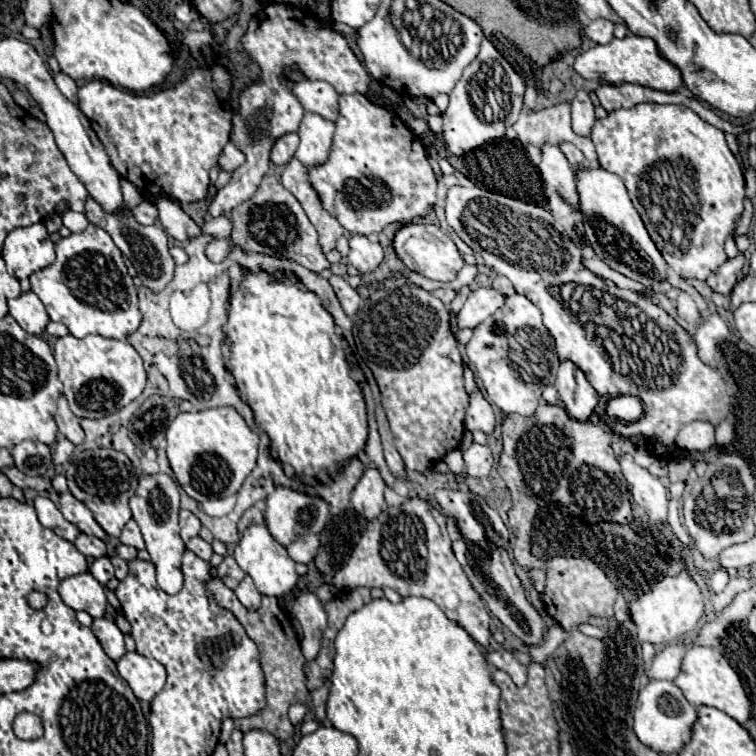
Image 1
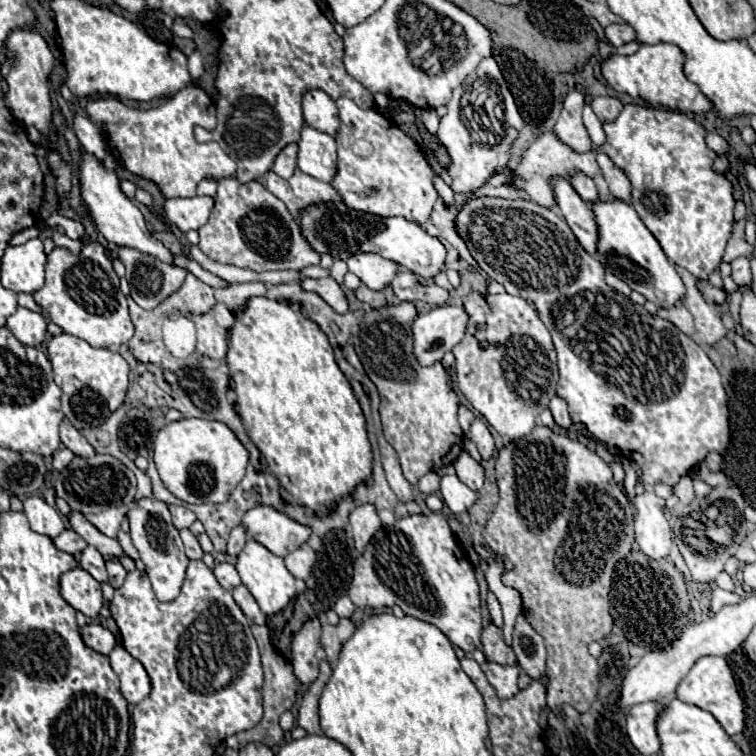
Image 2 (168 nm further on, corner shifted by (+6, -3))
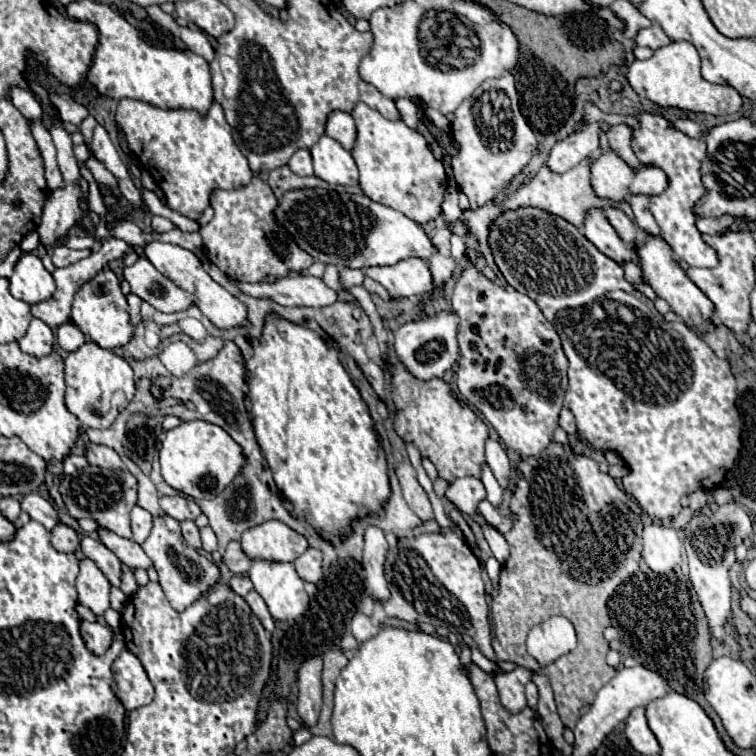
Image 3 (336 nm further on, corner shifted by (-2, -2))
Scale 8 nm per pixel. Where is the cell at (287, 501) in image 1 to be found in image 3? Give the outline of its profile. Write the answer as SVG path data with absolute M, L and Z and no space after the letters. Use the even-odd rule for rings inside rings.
M267 520L243 532L241 546L249 558L267 558L275 562L293 562L309 544L307 538L281 520Z

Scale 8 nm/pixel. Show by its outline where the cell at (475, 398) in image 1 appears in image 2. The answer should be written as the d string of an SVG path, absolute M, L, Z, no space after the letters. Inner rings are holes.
M475 419L475 423L471 425L469 439L475 443L475 447L477 447L477 451L479 451L479 455L481 455L483 461L489 461L493 457L495 443L493 443L493 437L491 437L487 425L481 419Z

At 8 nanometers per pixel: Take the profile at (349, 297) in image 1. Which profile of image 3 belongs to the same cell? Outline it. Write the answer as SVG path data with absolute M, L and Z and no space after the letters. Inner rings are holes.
M285 276L281 280L277 280L275 284L243 284L237 282L239 290L243 290L249 296L255 298L273 298L275 302L283 304L283 306L331 306L337 302L337 292L333 288L329 288L321 278L309 278L309 276Z

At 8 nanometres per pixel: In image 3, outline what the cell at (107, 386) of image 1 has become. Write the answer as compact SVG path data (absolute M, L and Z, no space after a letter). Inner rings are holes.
M85 342L79 350L65 358L65 404L71 414L87 428L109 428L121 410L125 410L135 394L133 368L113 350L105 350L95 342Z

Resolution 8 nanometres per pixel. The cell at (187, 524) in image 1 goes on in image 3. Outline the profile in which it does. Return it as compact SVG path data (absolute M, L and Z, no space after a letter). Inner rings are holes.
M163 496L159 498L159 506L163 508L165 514L169 514L179 522L195 520L201 514L201 508L191 498L183 498L183 496Z

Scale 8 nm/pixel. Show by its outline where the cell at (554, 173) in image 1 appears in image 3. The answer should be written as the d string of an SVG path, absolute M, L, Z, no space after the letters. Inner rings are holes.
M591 208L585 216L583 222L585 228L585 238L603 254L607 254L611 260L615 260L617 264L627 264L629 260L633 260L631 250L623 244L623 240L619 238L617 230L609 224L609 220L605 218L605 214L597 208Z

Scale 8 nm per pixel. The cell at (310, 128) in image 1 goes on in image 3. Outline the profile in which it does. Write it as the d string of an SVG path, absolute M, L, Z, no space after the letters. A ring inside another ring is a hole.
M321 136L319 142L311 148L315 176L329 184L355 186L359 172L351 152L347 152L337 140L329 136Z

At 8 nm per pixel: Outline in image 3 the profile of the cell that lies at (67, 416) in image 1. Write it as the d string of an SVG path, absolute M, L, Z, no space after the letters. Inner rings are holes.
M89 444L85 458L89 460L89 464L99 468L125 468L119 454L103 444Z

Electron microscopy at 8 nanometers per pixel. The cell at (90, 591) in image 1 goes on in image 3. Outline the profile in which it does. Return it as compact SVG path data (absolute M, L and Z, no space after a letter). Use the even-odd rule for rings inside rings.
M89 558L81 560L81 570L77 576L77 594L79 602L91 608L97 616L101 616L109 608L109 580Z

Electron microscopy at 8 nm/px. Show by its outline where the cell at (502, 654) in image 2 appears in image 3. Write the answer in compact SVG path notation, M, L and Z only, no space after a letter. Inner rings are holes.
M551 442L537 458L523 458L517 466L517 474L517 488L509 502L509 510L515 514L515 524L505 534L505 540L511 546L511 556L505 568L501 568L499 596L495 596L491 602L491 618L495 626L493 650L497 660L507 660L529 670L539 670L539 664L525 650L527 632L551 616L559 614L569 618L577 630L577 648L547 666L545 674L553 686L563 724L573 728L579 720L581 708L589 706L595 700L597 690L617 674L617 668L611 668L605 662L609 642L605 640L603 630L611 624L607 600L629 574L639 570L643 530L641 506L631 494L621 490L607 472L601 472L593 458L575 454L569 444Z

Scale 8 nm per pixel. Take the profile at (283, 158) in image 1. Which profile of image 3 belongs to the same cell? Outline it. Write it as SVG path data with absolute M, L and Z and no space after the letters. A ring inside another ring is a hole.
M307 148L297 150L297 152L291 156L291 160L289 160L289 164L287 164L287 166L289 166L289 168L291 168L291 172L293 172L293 174L297 174L297 176L311 176L311 174L313 174L311 154L309 154L309 150L307 150Z

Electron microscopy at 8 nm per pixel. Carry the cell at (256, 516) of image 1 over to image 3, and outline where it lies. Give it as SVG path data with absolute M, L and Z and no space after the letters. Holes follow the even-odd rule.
M231 542L231 544L225 548L223 562L229 566L229 570L231 570L233 574L247 574L247 570L251 568L251 562L253 562L253 560L243 552L241 542Z

